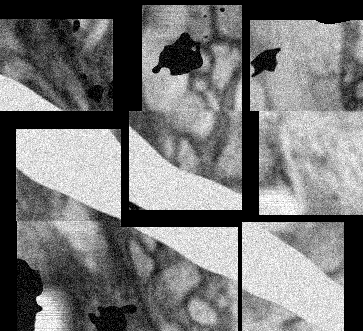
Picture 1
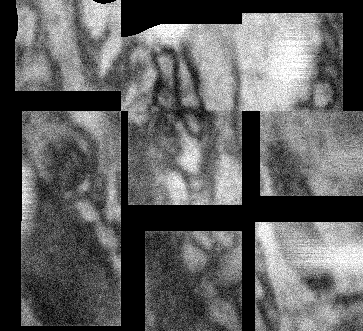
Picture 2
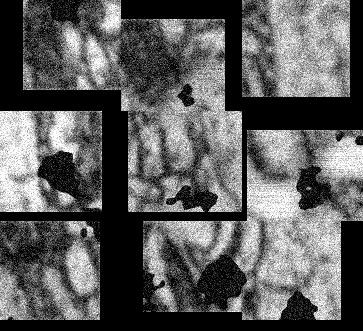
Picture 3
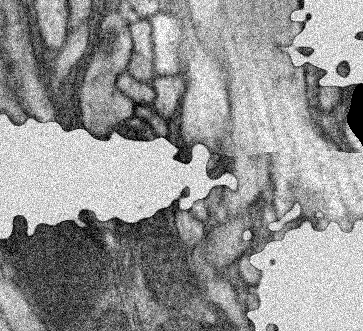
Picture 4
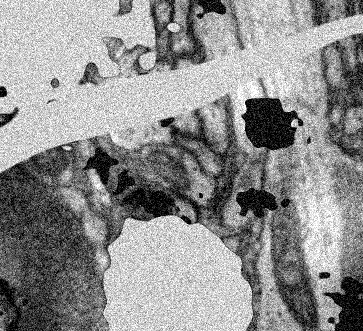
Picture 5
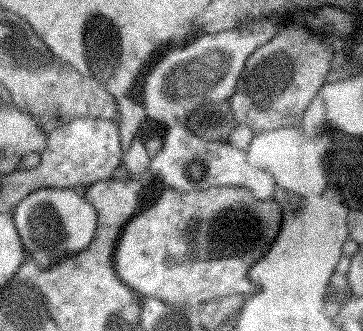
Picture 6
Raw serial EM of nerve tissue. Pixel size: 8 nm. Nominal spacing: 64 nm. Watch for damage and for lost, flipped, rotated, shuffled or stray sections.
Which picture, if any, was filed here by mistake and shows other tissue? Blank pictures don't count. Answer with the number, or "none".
6

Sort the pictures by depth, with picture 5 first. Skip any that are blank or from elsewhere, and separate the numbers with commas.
5, 2, 4, 1, 3

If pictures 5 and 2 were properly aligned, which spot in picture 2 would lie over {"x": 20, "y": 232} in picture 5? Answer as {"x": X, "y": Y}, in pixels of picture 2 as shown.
{"x": 40, "y": 239}

